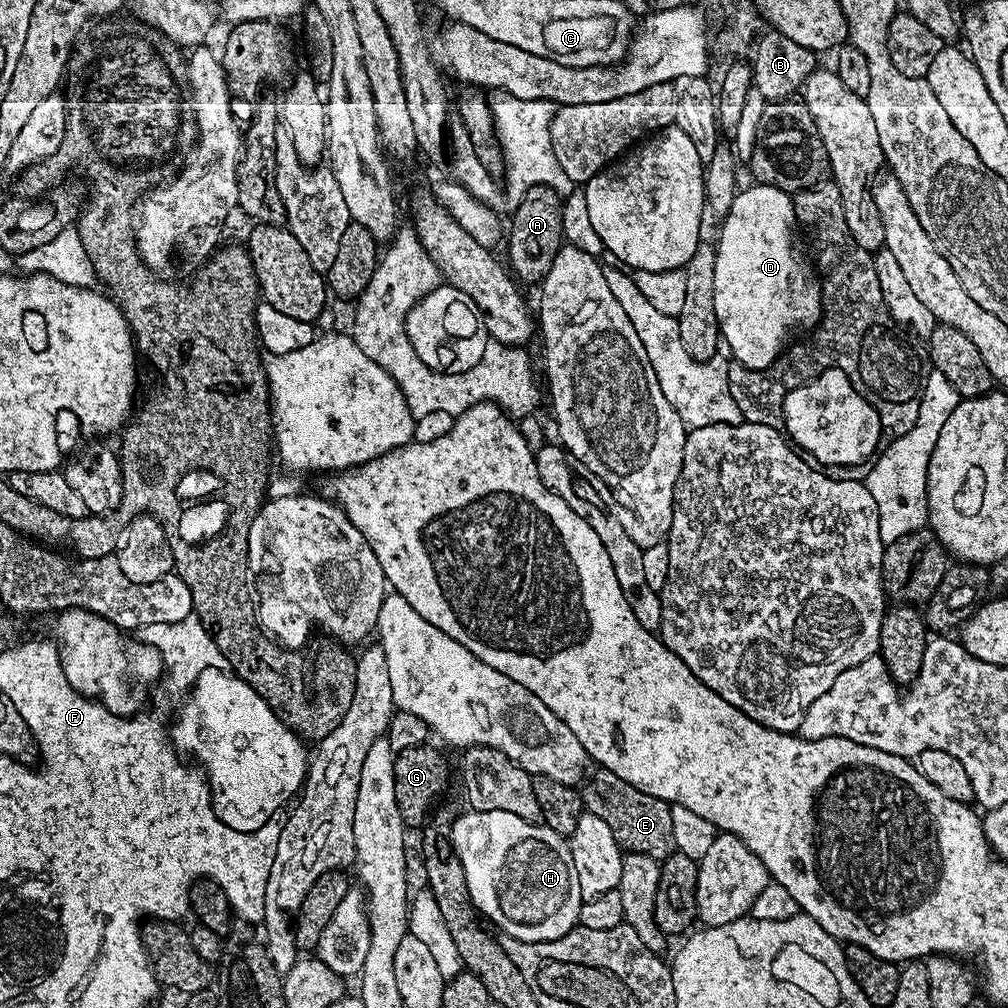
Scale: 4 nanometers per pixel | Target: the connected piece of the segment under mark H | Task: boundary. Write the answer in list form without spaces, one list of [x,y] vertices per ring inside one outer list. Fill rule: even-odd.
[[[494,806],[480,811],[484,812],[457,815],[450,825],[452,848],[466,874],[468,899],[477,913],[489,925],[497,924],[503,935],[513,936],[522,942],[550,942],[577,927],[582,897],[567,839],[550,830],[543,822],[523,820],[518,818],[518,814],[510,814]]]

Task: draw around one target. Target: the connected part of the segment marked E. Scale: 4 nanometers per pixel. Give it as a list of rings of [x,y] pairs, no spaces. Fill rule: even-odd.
[[[597,767],[595,771],[582,784],[584,807],[587,811],[598,814],[598,818],[602,818],[606,826],[610,826],[621,849],[624,852],[650,854],[650,858],[661,862],[671,852],[675,852],[674,825],[670,819],[672,805],[662,798],[654,798],[654,794],[646,794],[630,786],[630,782],[622,782],[622,778],[618,778],[618,774],[610,770]]]

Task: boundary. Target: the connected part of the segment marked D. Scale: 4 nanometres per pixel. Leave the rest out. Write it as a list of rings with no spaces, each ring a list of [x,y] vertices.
[[[753,183],[751,187],[745,192],[744,189],[737,191],[730,210],[722,218],[724,229],[720,232],[720,241],[716,240],[714,244],[714,313],[717,315],[719,335],[732,351],[731,359],[748,368],[768,369],[779,361],[776,359],[779,358],[784,343],[795,332],[800,332],[803,328],[815,329],[820,323],[820,296],[816,296],[816,283],[820,277],[796,241],[798,225],[792,196],[765,184]]]

